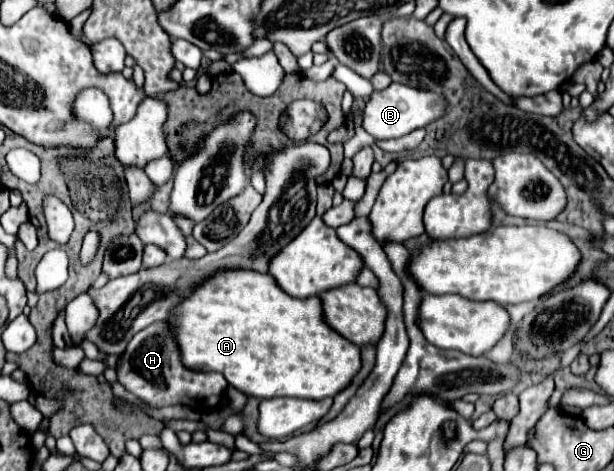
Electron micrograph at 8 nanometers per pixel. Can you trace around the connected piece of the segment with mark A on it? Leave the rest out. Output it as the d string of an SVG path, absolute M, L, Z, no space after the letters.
M229 269L229 273L217 273L217 277L213 277L213 281L205 281L205 285L201 285L201 289L197 289L197 293L193 293L193 297L185 297L185 301L181 301L181 305L177 305L177 309L173 309L173 313L169 313L167 321L173 323L173 337L177 337L181 363L187 369L205 371L205 373L217 371L227 379L227 383L231 387L235 387L237 391L241 391L245 395L259 397L259 399L269 399L269 397L301 397L301 399L335 397L341 389L345 389L345 385L351 383L355 373L361 369L361 351L359 351L359 347L353 345L351 341L347 341L345 337L341 337L339 333L335 333L323 321L321 299L319 297L305 297L305 299L291 297L283 289L279 289L279 285L275 283L275 279L269 273L249 273L249 269Z

